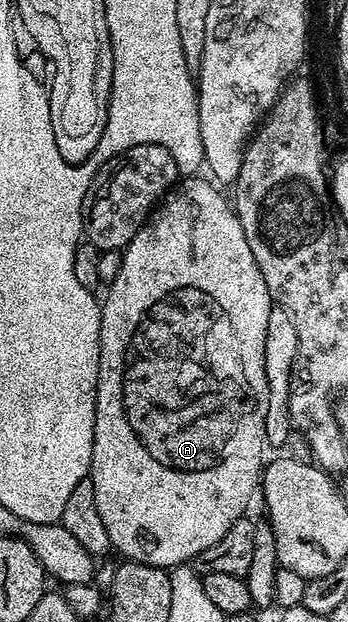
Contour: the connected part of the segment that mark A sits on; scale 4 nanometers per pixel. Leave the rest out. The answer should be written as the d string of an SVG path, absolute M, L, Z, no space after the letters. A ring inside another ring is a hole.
M202 177L182 178L180 182L170 190L169 194L165 196L160 206L145 220L145 224L137 230L137 235L124 247L119 277L115 277L115 281L108 284L106 291L109 292L105 295L105 303L103 299L103 302L100 304L101 352L99 353L99 373L97 374L95 437L93 438L93 466L91 468L91 478L93 480L93 488L95 489L95 505L99 505L99 517L103 517L103 526L107 529L110 548L112 548L114 552L118 551L118 553L122 555L120 557L122 560L166 569L179 567L196 560L197 555L203 553L203 549L215 545L215 541L219 541L219 537L223 537L223 533L227 533L227 529L231 529L233 522L236 519L242 518L242 516L248 512L245 510L248 509L249 502L253 499L253 491L255 495L255 492L258 490L263 464L267 459L267 454L265 455L265 451L267 452L267 444L264 435L264 421L266 420L267 412L268 383L266 370L264 369L264 338L267 336L268 317L275 304L273 298L269 296L267 281L263 281L263 273L259 273L259 265L255 265L255 253L251 253L251 245L247 245L247 236L243 234L243 225L239 225L237 212L233 210L230 200L226 198L226 196L224 199L224 197L216 191L218 188L214 186L208 178L205 178L206 180L201 178Z

